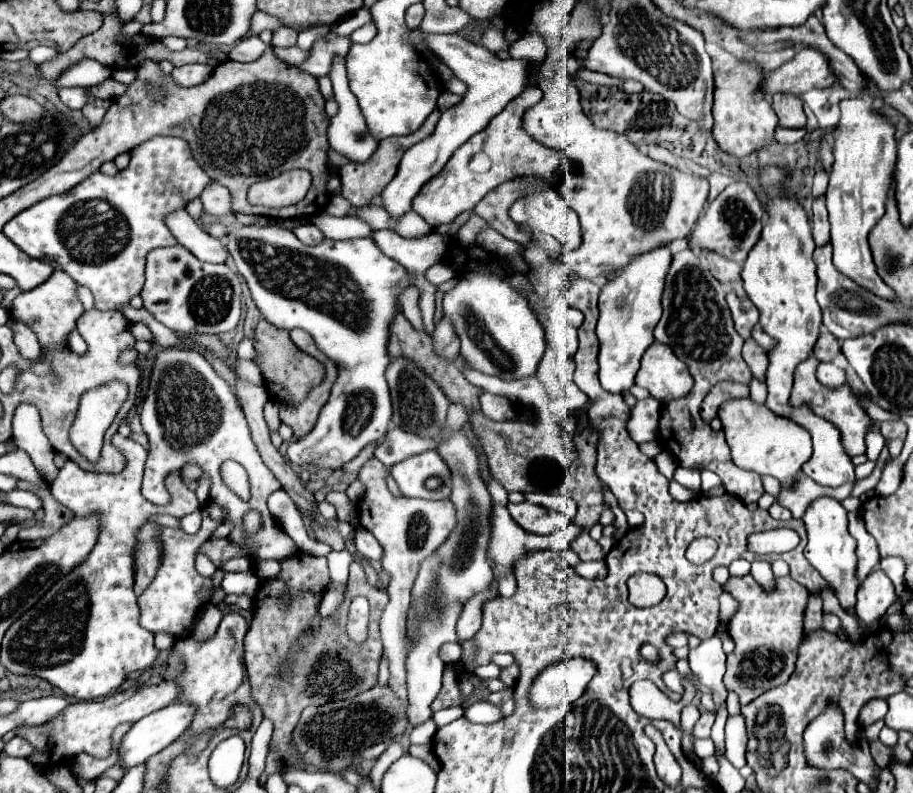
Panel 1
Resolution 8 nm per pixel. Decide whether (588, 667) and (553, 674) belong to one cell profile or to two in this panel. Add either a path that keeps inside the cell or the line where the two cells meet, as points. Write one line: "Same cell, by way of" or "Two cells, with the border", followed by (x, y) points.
Same cell, by way of (571, 675)

